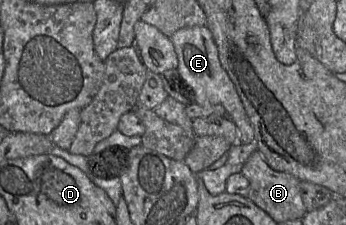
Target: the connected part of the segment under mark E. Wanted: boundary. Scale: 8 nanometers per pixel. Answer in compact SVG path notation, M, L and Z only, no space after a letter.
M206 25L184 27L174 32L169 38L177 54L179 78L187 87L193 101L201 106L221 104L238 129L237 143L255 143L253 126L235 85L220 62L217 45L208 27Z

